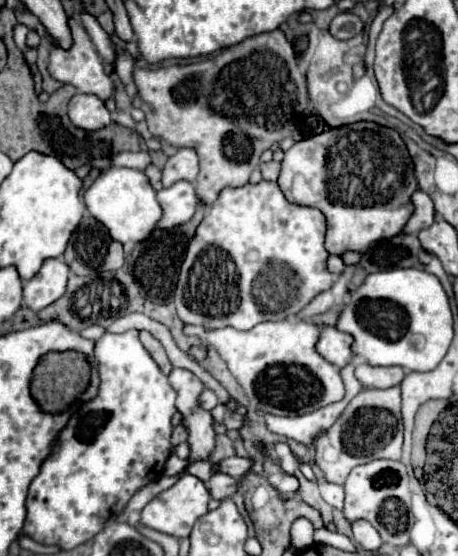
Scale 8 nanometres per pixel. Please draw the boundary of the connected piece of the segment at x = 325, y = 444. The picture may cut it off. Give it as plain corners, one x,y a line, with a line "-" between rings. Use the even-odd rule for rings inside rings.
399,386
387,390
361,390
337,418
337,422
323,430
315,440
315,464
331,484
345,484
347,474
369,460
389,458
399,460
403,446
403,422
401,422
401,392

